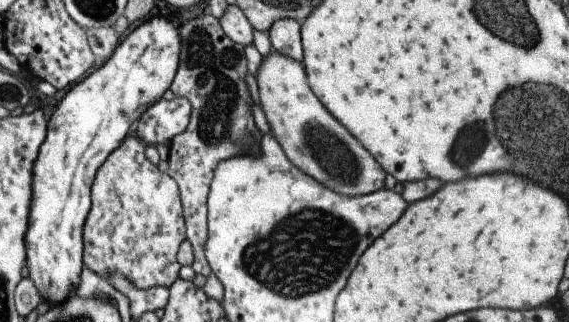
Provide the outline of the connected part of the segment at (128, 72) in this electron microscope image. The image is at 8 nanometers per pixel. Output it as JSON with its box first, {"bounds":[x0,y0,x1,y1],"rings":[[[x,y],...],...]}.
{"bounds":[24,17,180,306],"rings":[[[152,17],[133,27],[116,45],[108,60],[78,81],[64,93],[58,107],[46,123],[44,141],[38,147],[34,164],[30,167],[30,209],[26,213],[26,231],[24,231],[25,266],[28,279],[36,287],[40,299],[50,306],[76,296],[82,265],[82,225],[90,211],[90,183],[96,169],[116,149],[128,133],[132,121],[138,120],[150,105],[161,100],[162,94],[172,83],[178,68],[180,39],[178,29],[170,25],[164,17]]]}

